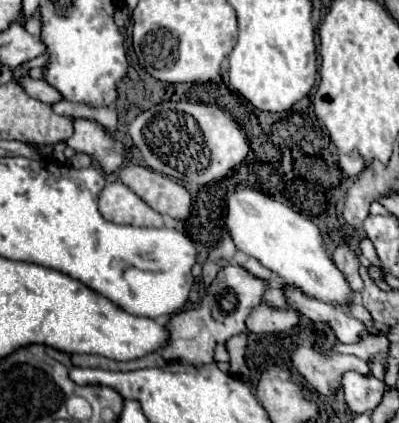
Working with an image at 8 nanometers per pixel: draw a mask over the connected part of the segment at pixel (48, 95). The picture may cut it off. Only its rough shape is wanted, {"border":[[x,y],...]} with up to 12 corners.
{"border":[[18,78],[24,90],[46,104],[64,96],[48,82]]}

